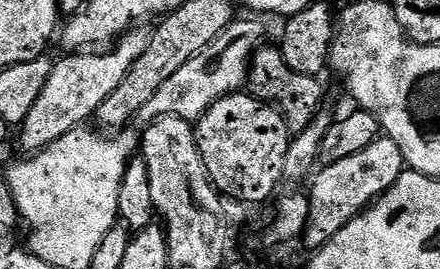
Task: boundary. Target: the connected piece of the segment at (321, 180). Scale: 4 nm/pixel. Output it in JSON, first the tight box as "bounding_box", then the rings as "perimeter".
{"bounding_box":[304,137,408,252],"perimeter":[[[379,137],[369,150],[346,161],[322,168],[313,179],[314,191],[309,191],[310,215],[306,225],[304,243],[310,252],[317,252],[327,246],[341,230],[354,221],[359,214],[374,205],[383,194],[389,193],[408,167],[405,156],[391,138]]]}

